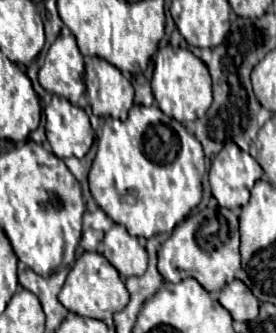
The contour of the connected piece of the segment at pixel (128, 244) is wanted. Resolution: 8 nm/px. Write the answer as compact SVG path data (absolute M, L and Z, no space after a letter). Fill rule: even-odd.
M112 224L112 228L104 236L104 258L124 278L144 274L148 266L146 248L120 224Z

